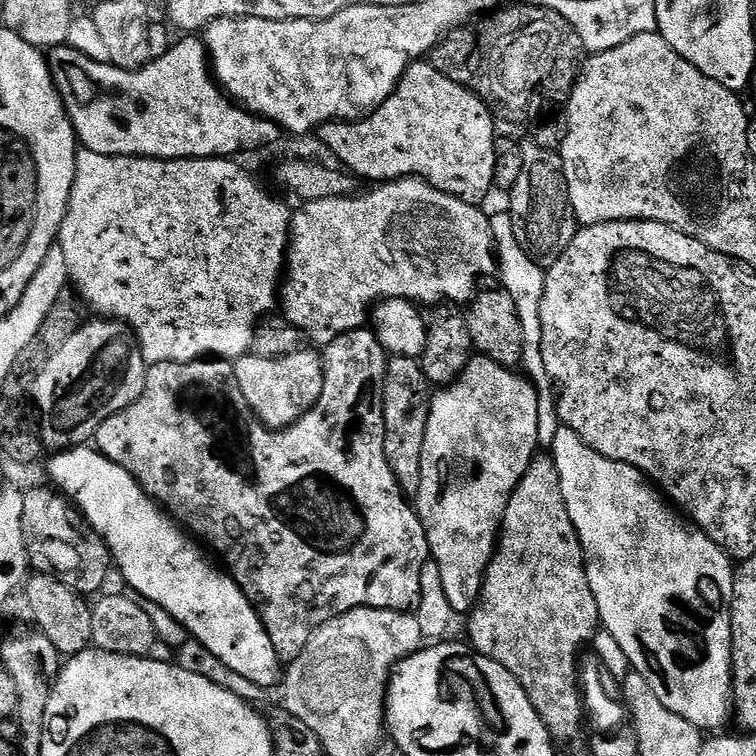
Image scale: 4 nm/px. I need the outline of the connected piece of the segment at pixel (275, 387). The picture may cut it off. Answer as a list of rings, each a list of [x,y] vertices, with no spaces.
[[[301,350],[286,358],[266,358],[265,356],[257,356],[249,354],[240,357],[235,361],[236,380],[234,376],[234,384],[240,387],[240,392],[244,395],[243,403],[263,422],[267,428],[273,430],[283,430],[302,419],[306,413],[313,408],[318,402],[318,398],[324,389],[324,362],[319,355],[316,356],[309,350]]]

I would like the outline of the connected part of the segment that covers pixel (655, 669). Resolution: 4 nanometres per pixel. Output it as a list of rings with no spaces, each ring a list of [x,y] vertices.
[[[563,426],[557,427],[556,437],[552,440],[551,451],[554,453],[554,459],[558,466],[559,478],[562,482],[562,496],[566,498],[566,508],[570,510],[570,520],[574,522],[574,530],[578,530],[578,538],[582,542],[582,550],[584,551],[584,562],[588,566],[588,581],[590,582],[590,590],[594,590],[594,598],[598,602],[598,614],[603,631],[612,635],[614,642],[618,642],[618,646],[622,646],[622,654],[626,654],[631,671],[637,672],[642,678],[646,678],[646,682],[650,682],[650,690],[654,690],[654,694],[658,694],[658,702],[662,702],[662,706],[666,706],[666,710],[674,710],[674,714],[678,714],[682,718],[686,718],[686,722],[690,722],[695,728],[707,730],[707,728],[716,728],[712,730],[720,730],[734,712],[732,702],[732,581],[734,579],[734,564],[728,553],[723,552],[718,545],[707,536],[705,532],[693,526],[651,483],[646,482],[644,473],[639,472],[634,466],[623,464],[617,460],[606,458],[602,454],[598,454],[590,446],[586,446],[582,442],[582,438],[578,438],[578,434],[574,434],[574,430]]]

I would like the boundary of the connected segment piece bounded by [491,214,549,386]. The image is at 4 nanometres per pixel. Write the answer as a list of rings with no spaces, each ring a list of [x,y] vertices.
[[[511,215],[491,217],[492,233],[498,241],[498,280],[503,288],[514,298],[514,306],[518,306],[518,318],[522,322],[520,336],[524,340],[524,368],[529,380],[537,386],[549,383],[546,362],[542,356],[542,300],[544,298],[545,269],[534,263],[528,251],[509,233],[512,232]]]

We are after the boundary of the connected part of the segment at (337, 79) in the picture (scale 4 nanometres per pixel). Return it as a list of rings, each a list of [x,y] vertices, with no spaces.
[[[360,6],[360,12],[342,10],[325,20],[271,20],[253,16],[223,16],[203,29],[202,39],[208,50],[210,67],[221,89],[241,108],[246,108],[249,112],[264,117],[265,120],[273,120],[280,125],[285,133],[293,132],[296,136],[304,136],[307,132],[315,133],[323,124],[335,121],[339,117],[336,115],[347,106],[348,100],[356,100],[356,108],[360,111],[357,113],[371,114],[375,112],[376,109],[384,105],[386,98],[390,98],[390,94],[404,77],[405,70],[412,64],[425,59],[425,55],[420,52],[407,51],[406,46],[392,48],[392,36],[384,36],[384,20],[380,20],[380,12],[372,12],[372,6]]]

